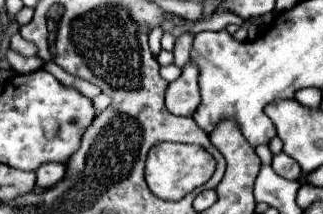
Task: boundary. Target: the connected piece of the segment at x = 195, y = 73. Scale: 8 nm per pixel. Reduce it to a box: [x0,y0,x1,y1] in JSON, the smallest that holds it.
[165,63,199,117]

